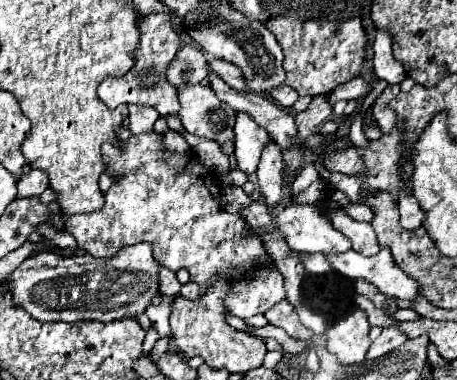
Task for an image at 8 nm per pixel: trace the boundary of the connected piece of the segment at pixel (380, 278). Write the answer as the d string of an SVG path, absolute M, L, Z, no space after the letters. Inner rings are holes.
M381 248L375 256L363 256L355 250L347 250L341 254L325 254L331 268L351 280L365 278L375 284L383 294L397 296L403 300L413 300L419 290L417 282L409 278L391 258L389 248Z

